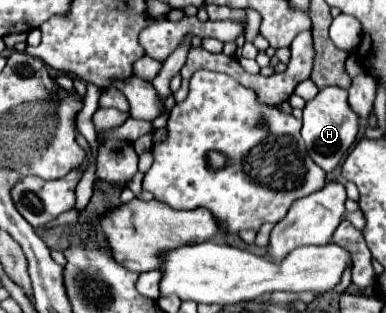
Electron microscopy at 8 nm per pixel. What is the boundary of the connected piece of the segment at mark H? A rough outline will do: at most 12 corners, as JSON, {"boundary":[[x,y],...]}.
{"boundary":[[339,86],[303,108],[301,136],[325,172],[355,142],[359,116]]}

